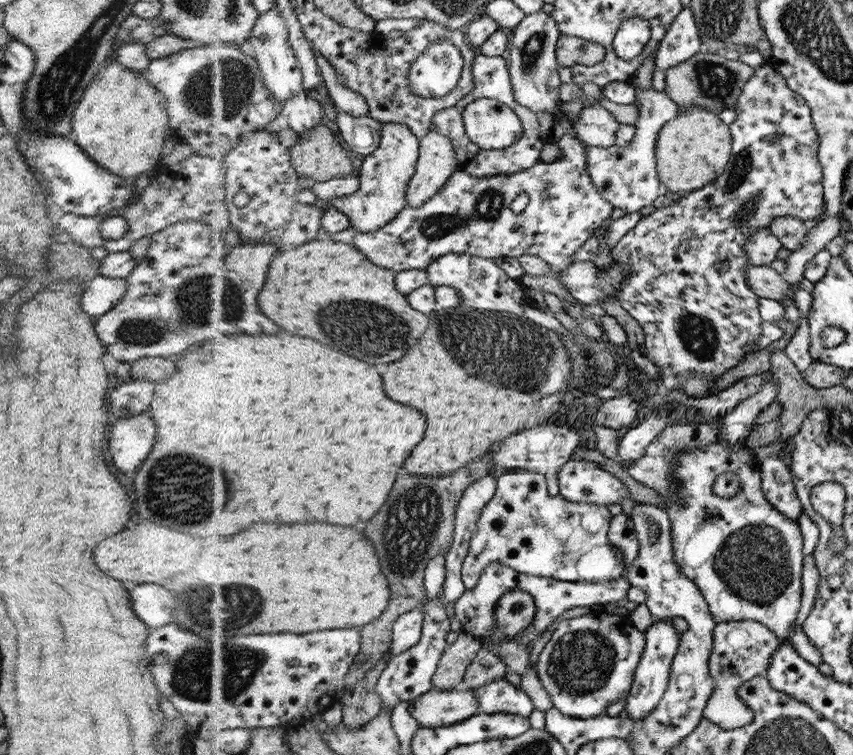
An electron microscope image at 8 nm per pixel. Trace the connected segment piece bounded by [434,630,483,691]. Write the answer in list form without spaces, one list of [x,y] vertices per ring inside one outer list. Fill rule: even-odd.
[[[460,630],[459,638],[449,645],[435,676],[435,688],[440,691],[454,691],[465,677],[466,669],[483,646],[480,638]]]

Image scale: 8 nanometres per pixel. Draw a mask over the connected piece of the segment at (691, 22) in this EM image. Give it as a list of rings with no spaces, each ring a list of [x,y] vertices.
[[[684,8],[660,41],[660,48],[657,48],[656,54],[656,67],[666,71],[698,54],[702,42],[697,27],[693,11]]]

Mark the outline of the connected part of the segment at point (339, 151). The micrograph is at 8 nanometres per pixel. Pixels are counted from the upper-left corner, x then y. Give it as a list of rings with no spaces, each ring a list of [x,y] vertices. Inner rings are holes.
[[[324,123],[308,131],[306,135],[302,135],[298,143],[290,148],[290,156],[301,175],[318,182],[354,174],[354,160],[346,152],[346,148],[338,142],[338,136],[334,134],[334,130],[330,126],[324,126]]]

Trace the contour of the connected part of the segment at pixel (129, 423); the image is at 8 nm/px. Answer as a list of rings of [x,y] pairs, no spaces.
[[[147,412],[124,419],[113,419],[112,433],[108,436],[108,448],[114,460],[126,477],[134,478],[140,464],[152,452],[156,428],[152,416]]]

